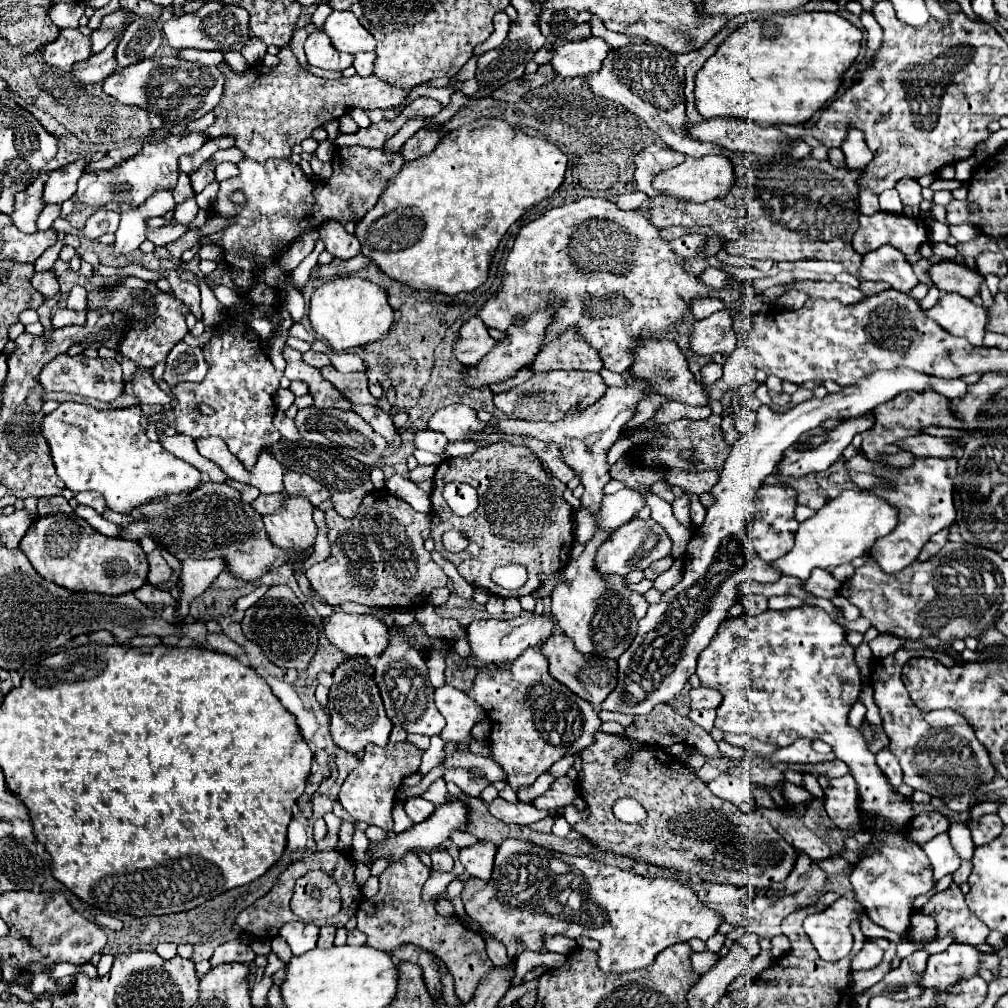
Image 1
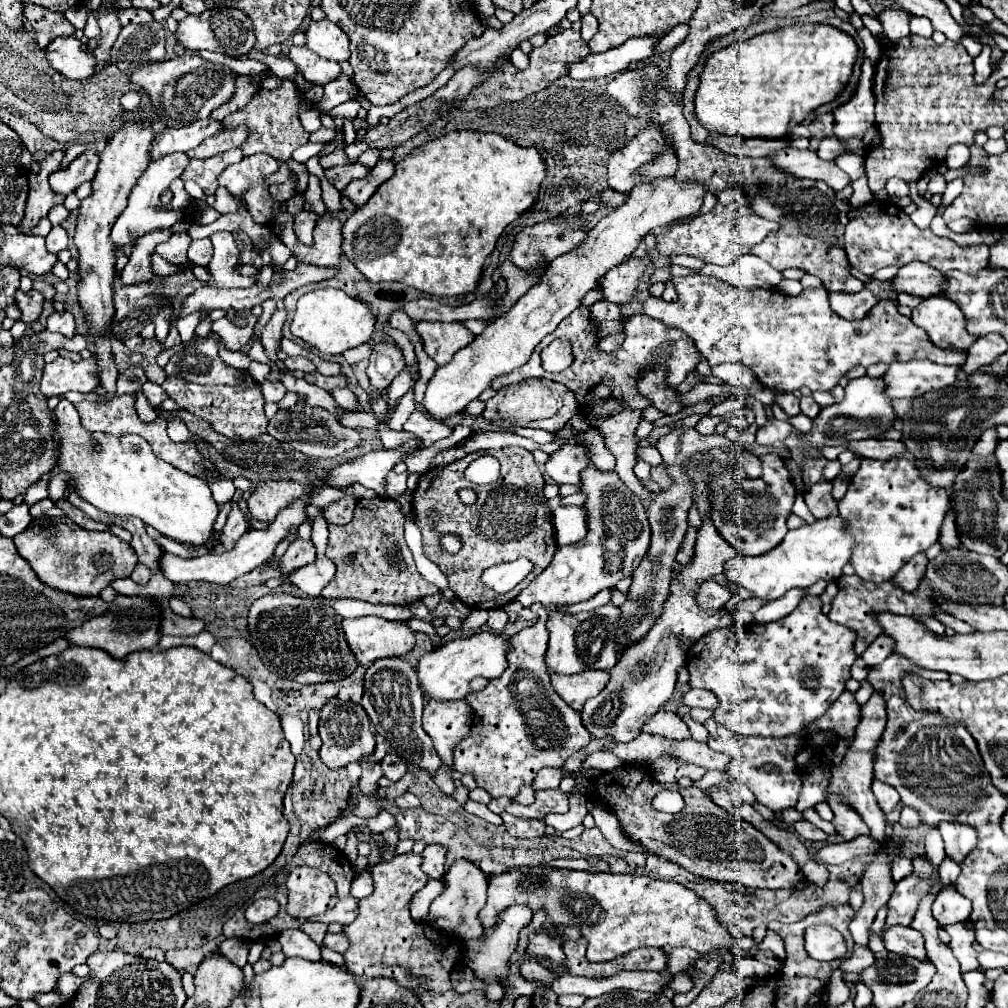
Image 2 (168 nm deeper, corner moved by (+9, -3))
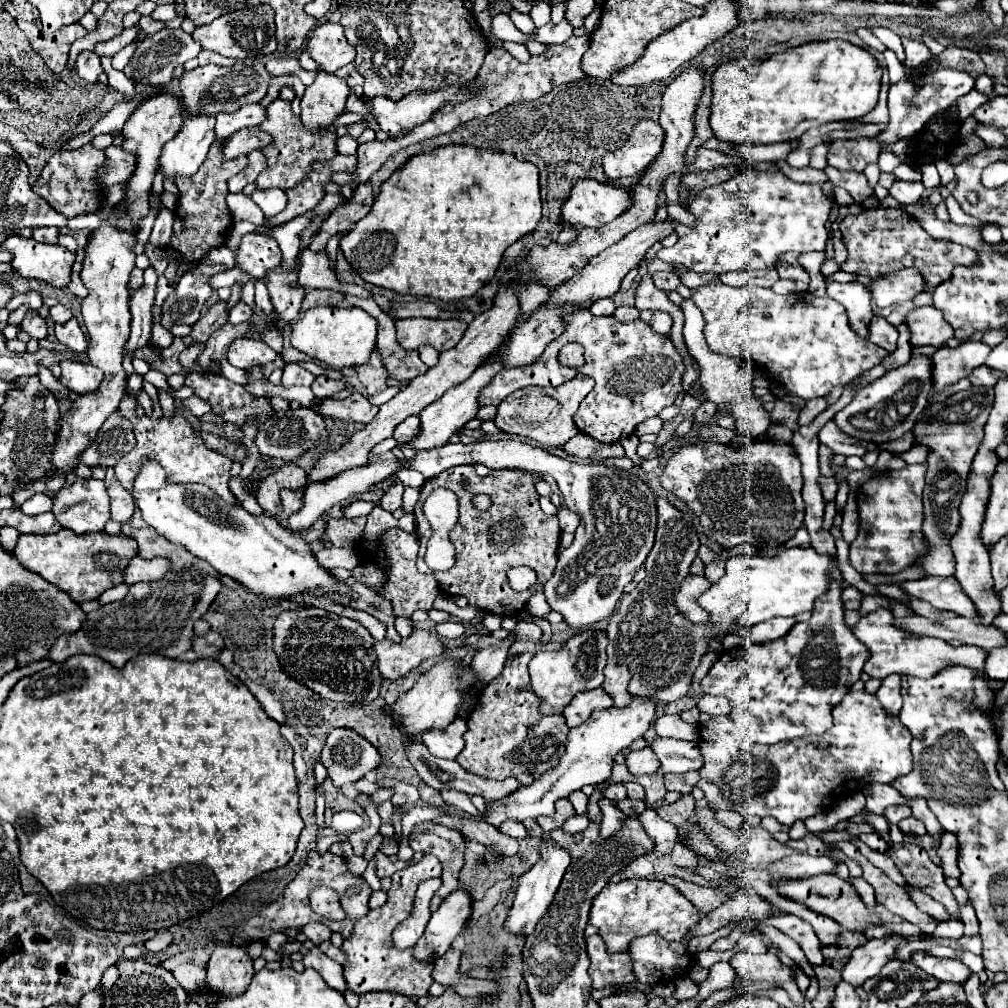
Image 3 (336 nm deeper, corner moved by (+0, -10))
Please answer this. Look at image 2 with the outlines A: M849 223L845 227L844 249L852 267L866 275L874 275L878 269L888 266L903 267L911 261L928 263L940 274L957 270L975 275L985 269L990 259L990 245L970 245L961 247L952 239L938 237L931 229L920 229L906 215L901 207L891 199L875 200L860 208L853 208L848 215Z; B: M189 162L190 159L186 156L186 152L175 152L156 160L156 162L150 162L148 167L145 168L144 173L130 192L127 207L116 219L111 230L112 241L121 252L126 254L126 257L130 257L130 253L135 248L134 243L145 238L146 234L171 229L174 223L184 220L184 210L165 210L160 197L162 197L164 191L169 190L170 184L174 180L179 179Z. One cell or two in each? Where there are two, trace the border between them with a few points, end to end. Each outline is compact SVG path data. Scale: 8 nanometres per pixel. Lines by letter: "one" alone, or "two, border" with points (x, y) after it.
A: one
B: one

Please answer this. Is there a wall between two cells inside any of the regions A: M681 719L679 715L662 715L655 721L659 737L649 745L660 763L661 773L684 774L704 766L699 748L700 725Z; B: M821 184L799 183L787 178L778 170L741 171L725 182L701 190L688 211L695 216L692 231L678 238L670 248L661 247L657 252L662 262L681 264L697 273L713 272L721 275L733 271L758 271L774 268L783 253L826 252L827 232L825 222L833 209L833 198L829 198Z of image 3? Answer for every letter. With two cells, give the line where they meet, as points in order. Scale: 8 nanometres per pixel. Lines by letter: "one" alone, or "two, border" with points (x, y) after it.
A: two, border (659, 737), (675, 737), (698, 743)
B: one

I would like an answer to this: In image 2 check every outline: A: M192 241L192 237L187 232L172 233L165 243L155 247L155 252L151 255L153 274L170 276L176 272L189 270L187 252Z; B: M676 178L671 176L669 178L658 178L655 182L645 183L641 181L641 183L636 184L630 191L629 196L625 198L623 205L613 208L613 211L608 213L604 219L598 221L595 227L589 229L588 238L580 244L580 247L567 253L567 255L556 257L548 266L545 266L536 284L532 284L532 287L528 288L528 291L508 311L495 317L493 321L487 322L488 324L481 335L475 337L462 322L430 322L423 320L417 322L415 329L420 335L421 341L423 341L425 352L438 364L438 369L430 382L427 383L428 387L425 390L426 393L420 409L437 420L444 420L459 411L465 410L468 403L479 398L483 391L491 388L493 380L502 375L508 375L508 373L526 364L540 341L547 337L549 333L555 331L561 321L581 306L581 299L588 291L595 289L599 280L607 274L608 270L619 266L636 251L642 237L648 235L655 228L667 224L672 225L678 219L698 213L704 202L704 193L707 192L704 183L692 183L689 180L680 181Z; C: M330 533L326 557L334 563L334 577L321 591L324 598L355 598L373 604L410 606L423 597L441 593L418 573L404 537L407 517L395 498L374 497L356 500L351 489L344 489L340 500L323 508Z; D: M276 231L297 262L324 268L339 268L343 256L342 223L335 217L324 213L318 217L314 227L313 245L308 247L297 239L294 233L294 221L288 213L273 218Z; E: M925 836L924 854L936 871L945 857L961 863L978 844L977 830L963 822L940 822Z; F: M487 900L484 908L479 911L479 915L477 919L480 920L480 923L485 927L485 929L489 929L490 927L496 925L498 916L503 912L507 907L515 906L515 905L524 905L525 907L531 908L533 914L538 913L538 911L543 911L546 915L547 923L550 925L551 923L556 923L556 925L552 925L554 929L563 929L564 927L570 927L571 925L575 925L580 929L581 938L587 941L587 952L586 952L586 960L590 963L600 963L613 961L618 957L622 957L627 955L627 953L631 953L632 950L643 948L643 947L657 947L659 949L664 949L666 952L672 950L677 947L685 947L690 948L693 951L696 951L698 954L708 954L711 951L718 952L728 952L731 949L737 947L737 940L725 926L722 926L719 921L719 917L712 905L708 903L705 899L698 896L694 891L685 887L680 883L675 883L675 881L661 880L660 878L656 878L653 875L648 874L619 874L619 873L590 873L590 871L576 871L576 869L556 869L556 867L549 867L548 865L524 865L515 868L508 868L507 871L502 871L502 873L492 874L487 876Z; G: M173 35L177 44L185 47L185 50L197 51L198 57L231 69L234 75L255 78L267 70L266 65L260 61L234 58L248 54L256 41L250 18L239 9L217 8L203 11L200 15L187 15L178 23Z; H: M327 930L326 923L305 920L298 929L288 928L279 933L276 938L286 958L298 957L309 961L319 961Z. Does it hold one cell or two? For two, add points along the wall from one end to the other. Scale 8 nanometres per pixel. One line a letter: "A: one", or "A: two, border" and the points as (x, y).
A: two, border (154, 252), (173, 264), (179, 264), (187, 260)
B: two, border (475, 338), (465, 346), (462, 346), (448, 362), (438, 366)
C: two, border (357, 501), (350, 520), (344, 524), (328, 524)
D: one
E: two, border (937, 826), (941, 834), (946, 856)
F: one
G: two, border (197, 51), (199, 49), (206, 49), (233, 57)
H: two, border (298, 928), (309, 937), (320, 947)

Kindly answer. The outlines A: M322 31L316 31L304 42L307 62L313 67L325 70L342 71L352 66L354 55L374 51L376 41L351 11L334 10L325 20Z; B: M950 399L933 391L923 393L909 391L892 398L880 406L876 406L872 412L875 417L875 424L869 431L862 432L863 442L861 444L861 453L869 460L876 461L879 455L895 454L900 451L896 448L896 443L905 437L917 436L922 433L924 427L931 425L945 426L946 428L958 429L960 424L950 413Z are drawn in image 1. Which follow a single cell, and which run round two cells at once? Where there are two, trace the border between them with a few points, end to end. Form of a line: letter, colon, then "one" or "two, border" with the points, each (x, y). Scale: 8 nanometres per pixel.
A: two, border (322, 31), (336, 49), (353, 55)
B: one

